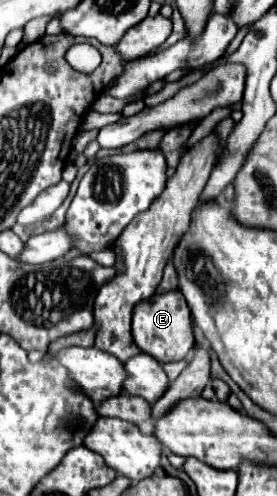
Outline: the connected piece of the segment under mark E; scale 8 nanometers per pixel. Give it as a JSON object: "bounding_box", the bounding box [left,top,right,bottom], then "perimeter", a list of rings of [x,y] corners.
{"bounding_box":[133,291,195,363],"perimeter":[[[179,291],[155,293],[151,299],[137,303],[137,309],[133,311],[133,341],[143,353],[155,357],[159,363],[185,359],[195,339],[191,331],[191,313],[183,295]]]}

